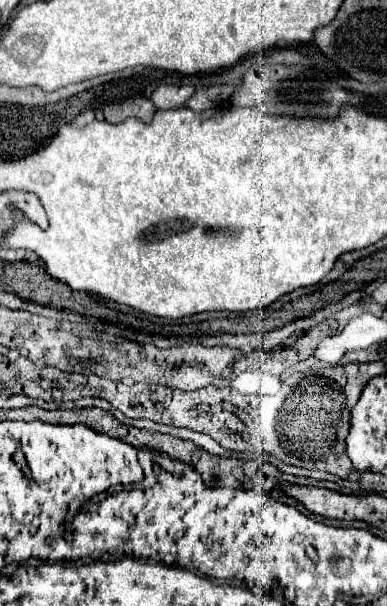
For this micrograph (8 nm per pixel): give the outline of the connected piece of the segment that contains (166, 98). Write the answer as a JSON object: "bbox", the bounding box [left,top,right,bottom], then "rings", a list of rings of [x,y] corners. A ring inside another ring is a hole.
{"bbox":[152,85,194,109],"rings":[[[160,85],[154,93],[152,93],[152,101],[156,105],[156,109],[172,109],[172,107],[182,107],[188,97],[194,93],[194,87],[178,87],[178,85]]]}

